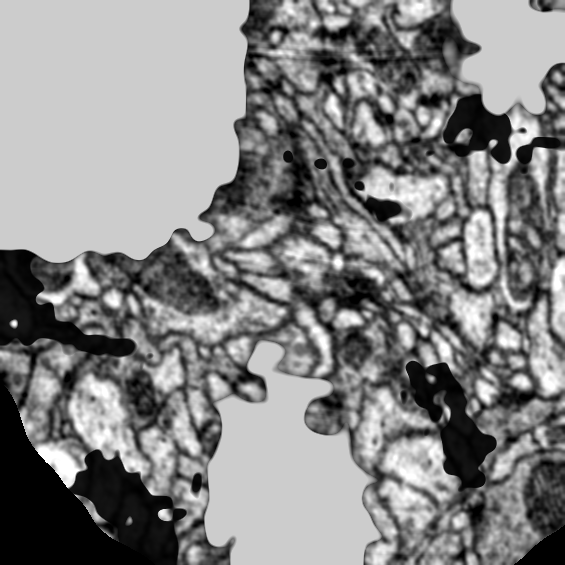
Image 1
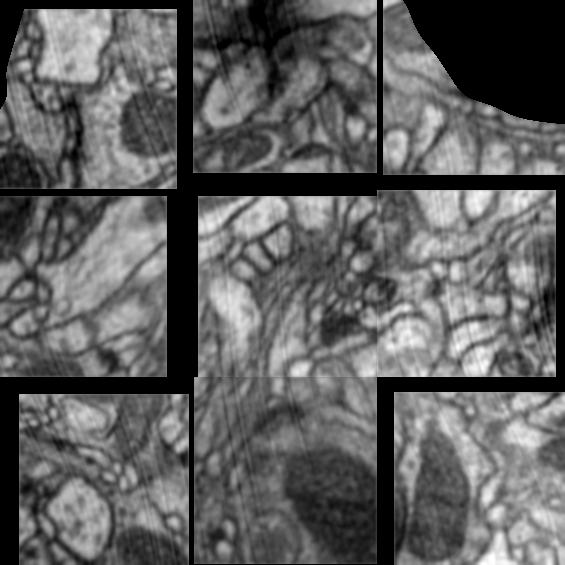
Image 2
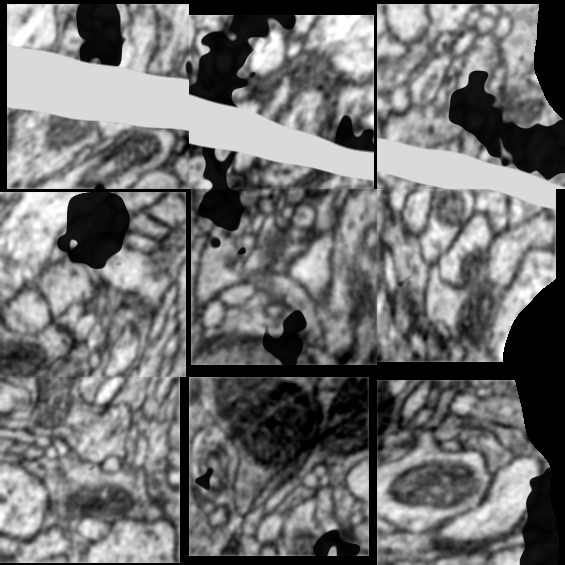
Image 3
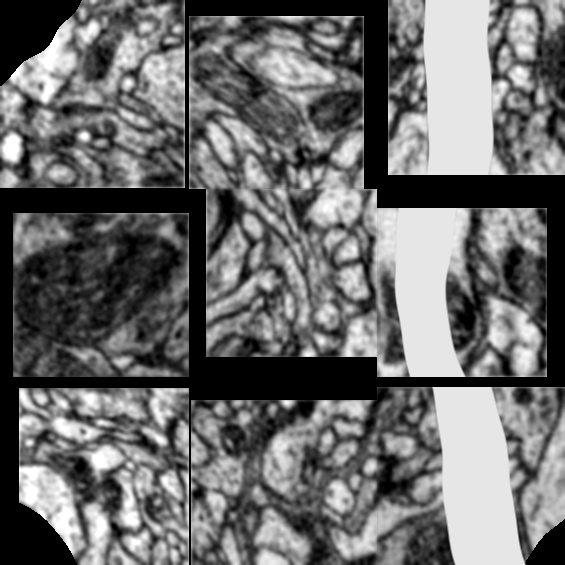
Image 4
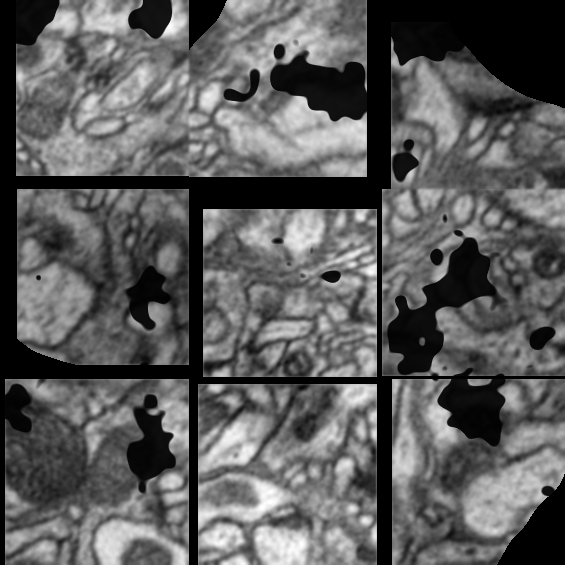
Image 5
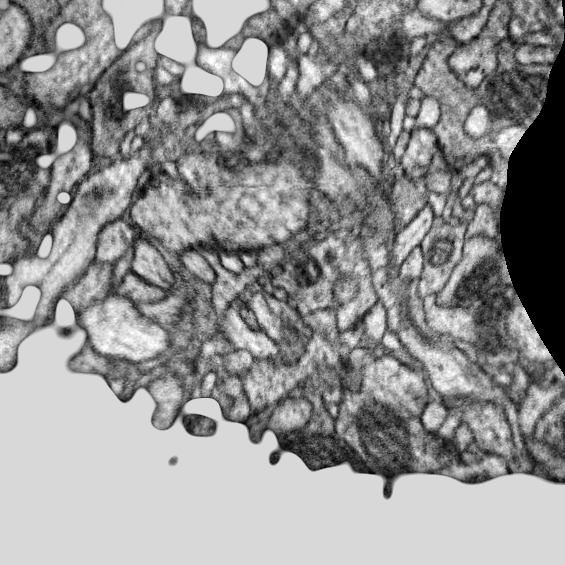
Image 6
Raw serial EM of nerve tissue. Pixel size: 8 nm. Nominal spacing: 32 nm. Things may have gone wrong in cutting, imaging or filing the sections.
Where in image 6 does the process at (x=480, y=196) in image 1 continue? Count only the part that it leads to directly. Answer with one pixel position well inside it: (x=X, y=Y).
(x=93, y=286)

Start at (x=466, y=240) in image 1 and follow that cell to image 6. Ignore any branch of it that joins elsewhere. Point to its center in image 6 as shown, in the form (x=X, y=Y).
(x=113, y=239)

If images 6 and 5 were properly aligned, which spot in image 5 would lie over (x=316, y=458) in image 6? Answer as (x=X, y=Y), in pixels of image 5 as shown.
(x=45, y=435)

